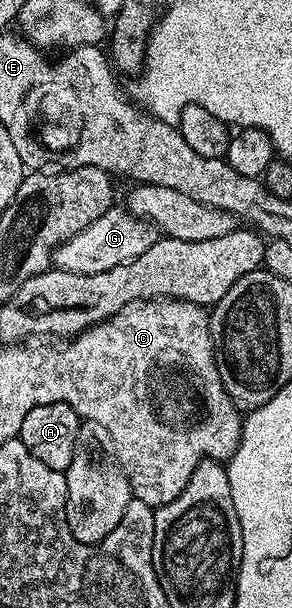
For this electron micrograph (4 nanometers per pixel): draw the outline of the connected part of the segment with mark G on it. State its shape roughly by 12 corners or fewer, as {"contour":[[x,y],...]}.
{"contour":[[112,207],[54,249],[53,268],[96,275],[148,251],[155,225]]}

